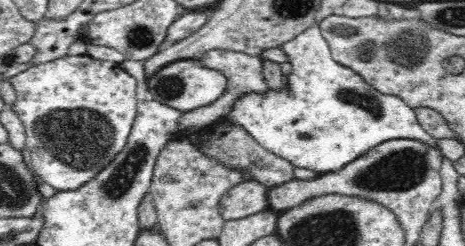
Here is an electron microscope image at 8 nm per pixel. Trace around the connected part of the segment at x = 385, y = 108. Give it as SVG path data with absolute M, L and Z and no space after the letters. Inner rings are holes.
M319 22L313 23L293 37L291 41L285 41L278 46L287 54L287 62L291 64L289 75L289 87L283 91L269 91L267 95L245 95L233 111L227 116L232 124L243 125L251 138L259 143L259 146L268 149L286 159L295 166L326 174L339 171L349 165L358 157L364 156L371 149L390 140L415 139L425 142L429 146L436 147L438 141L428 135L415 117L414 109L407 106L401 98L380 93L373 88L357 71L339 64L333 59L329 44L322 36L322 28Z

